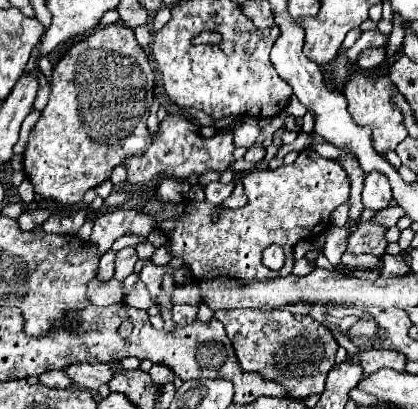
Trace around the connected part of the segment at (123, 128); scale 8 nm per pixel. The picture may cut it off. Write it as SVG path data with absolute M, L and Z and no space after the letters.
M110 24L94 30L82 42L76 42L52 70L50 100L40 120L30 132L24 152L24 174L34 184L34 192L64 206L80 204L84 192L110 178L118 164L130 156L142 156L150 148L146 120L154 102L154 74L146 52L134 38L134 32L122 24Z

